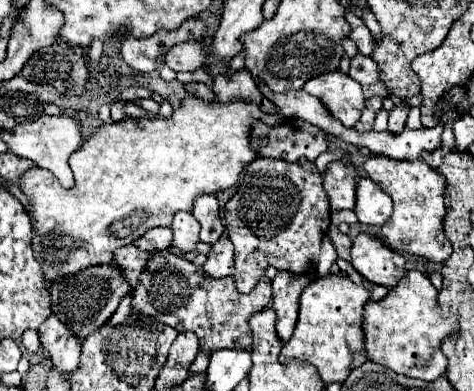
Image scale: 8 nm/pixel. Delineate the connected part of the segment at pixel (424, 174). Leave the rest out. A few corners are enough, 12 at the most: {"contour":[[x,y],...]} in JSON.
{"contour":[[373,155],[367,177],[393,201],[377,237],[443,263],[445,179],[423,159]]}

